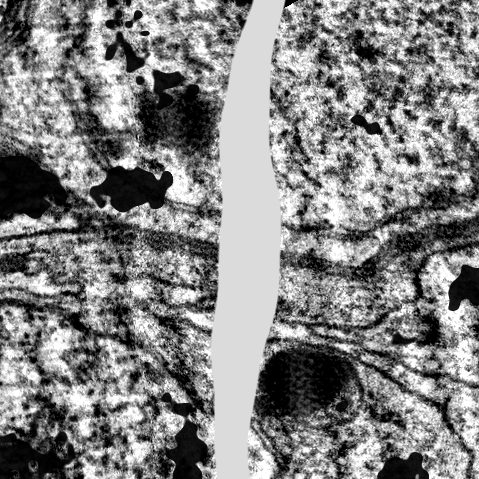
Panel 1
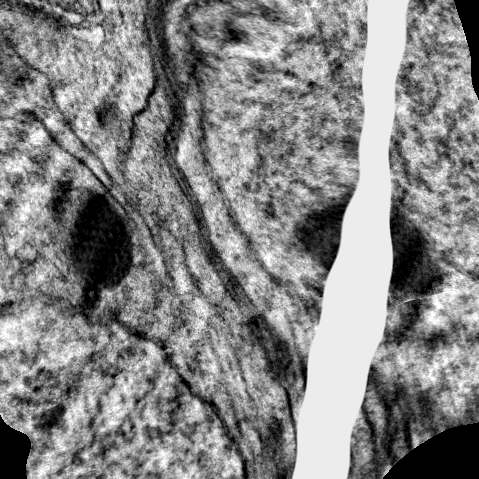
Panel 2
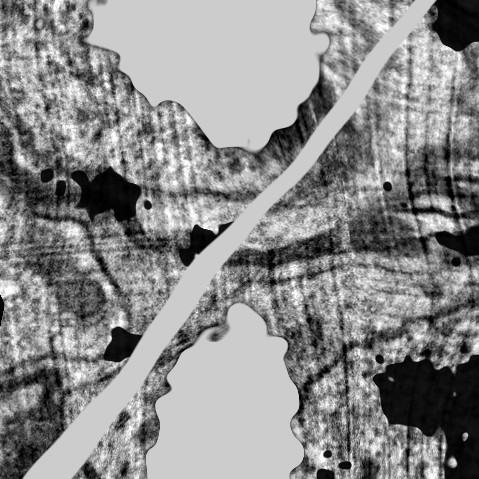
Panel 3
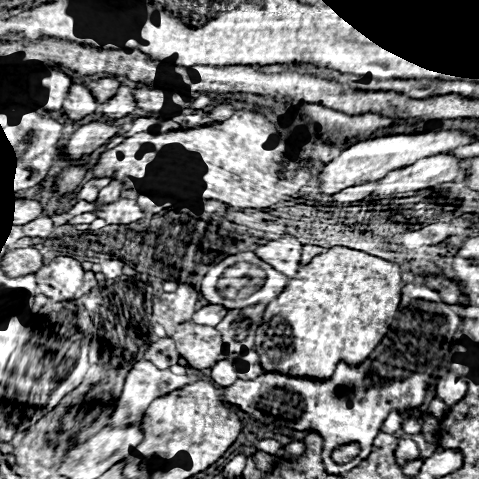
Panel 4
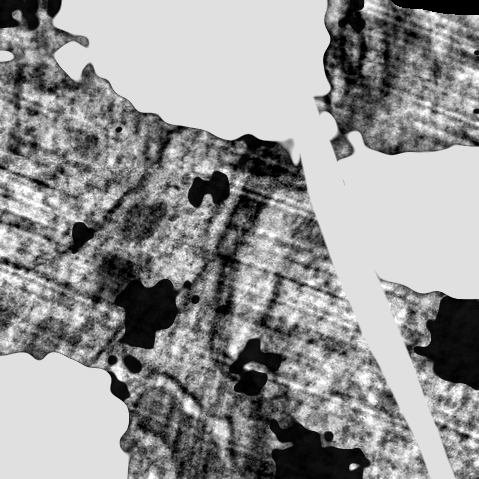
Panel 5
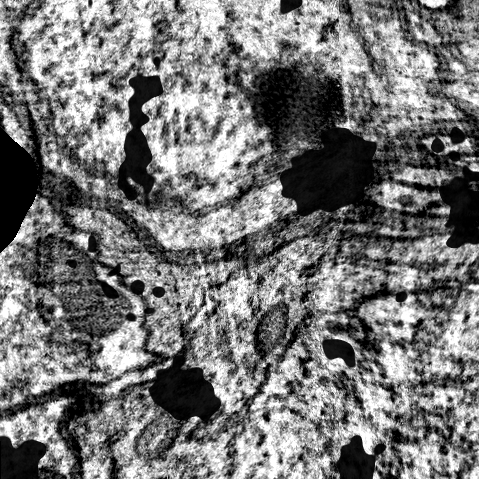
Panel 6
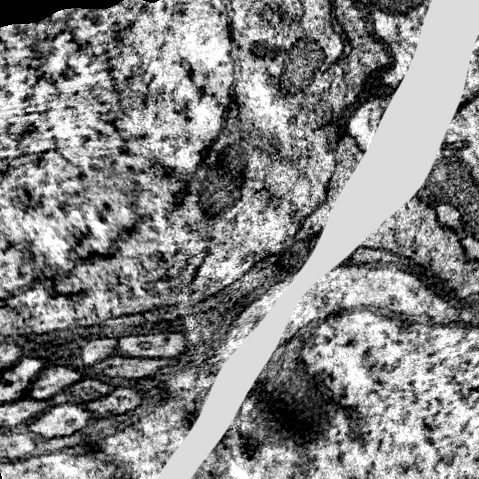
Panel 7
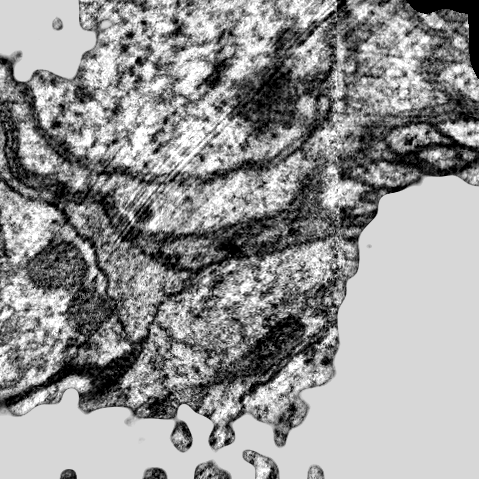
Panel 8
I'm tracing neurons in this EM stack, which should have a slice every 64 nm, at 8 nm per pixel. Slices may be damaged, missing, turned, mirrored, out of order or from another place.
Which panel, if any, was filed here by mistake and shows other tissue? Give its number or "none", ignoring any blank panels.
4

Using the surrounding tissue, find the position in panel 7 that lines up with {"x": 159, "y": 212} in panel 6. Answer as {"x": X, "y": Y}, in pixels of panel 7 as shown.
{"x": 406, "y": 306}

